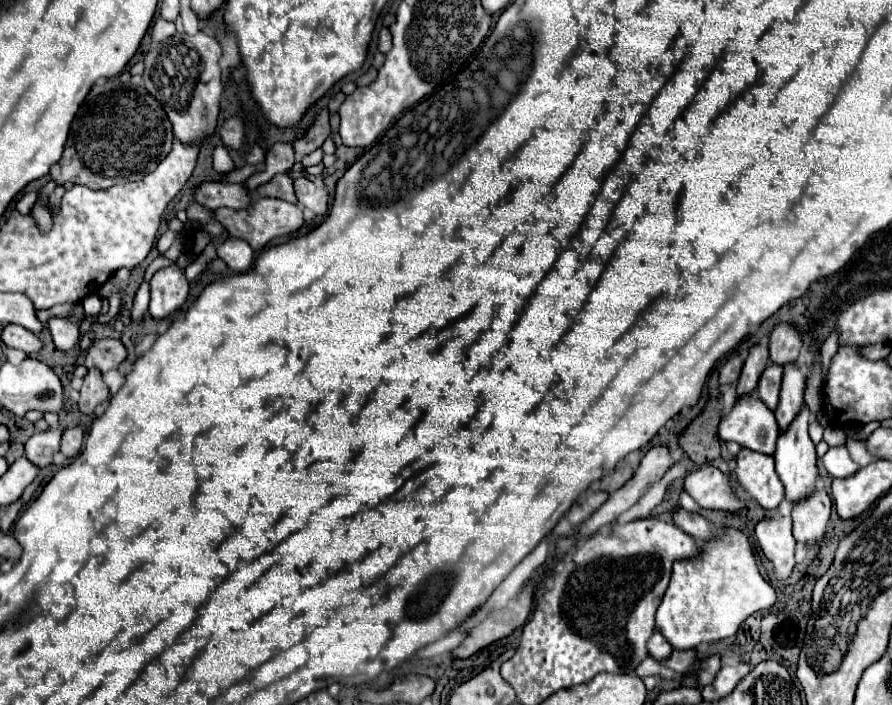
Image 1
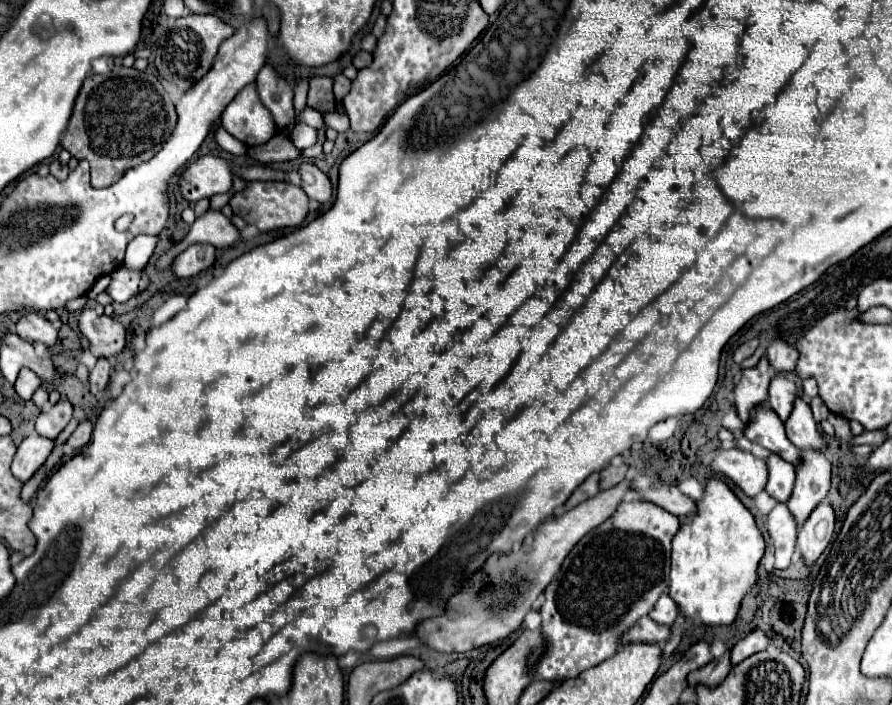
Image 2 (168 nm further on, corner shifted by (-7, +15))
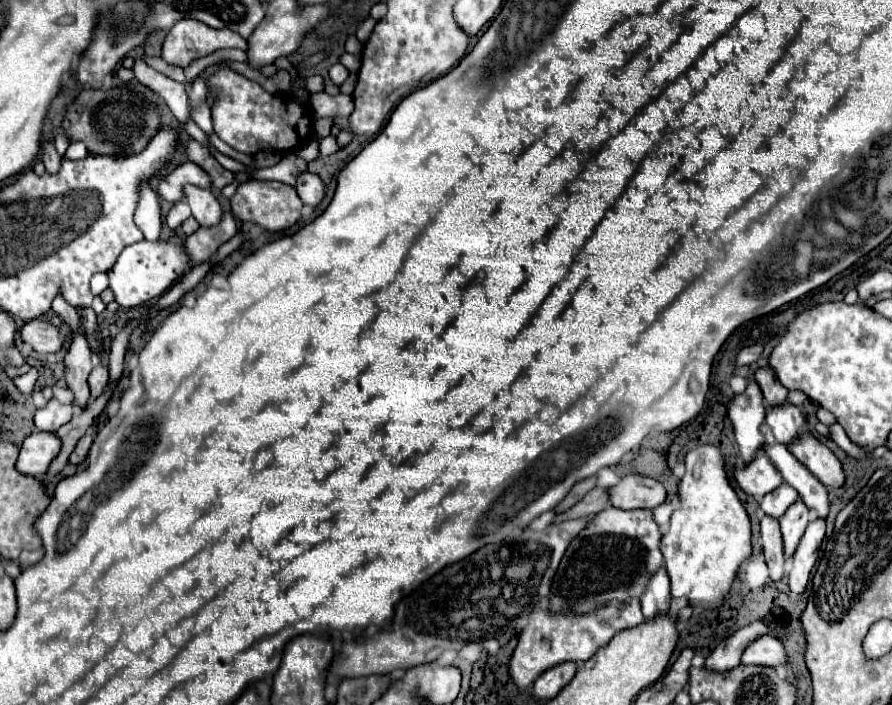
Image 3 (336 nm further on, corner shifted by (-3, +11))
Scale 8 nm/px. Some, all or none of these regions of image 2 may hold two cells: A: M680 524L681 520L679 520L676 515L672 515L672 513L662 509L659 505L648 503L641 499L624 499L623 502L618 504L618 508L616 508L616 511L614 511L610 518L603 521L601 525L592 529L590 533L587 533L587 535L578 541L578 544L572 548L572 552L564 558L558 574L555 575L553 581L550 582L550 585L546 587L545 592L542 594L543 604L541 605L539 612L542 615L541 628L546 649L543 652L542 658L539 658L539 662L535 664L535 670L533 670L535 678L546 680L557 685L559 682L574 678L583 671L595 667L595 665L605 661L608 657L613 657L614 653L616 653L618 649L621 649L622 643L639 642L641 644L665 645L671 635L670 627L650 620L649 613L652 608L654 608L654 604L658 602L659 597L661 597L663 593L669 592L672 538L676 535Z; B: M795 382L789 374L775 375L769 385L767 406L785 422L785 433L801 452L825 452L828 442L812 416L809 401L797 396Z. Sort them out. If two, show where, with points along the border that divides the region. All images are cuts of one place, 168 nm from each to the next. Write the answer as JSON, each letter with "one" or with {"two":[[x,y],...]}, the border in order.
{"A":{"two":[[648,616],[642,616],[619,639],[622,642]]},"B":{"two":[[797,396],[790,409],[785,421]]}}

